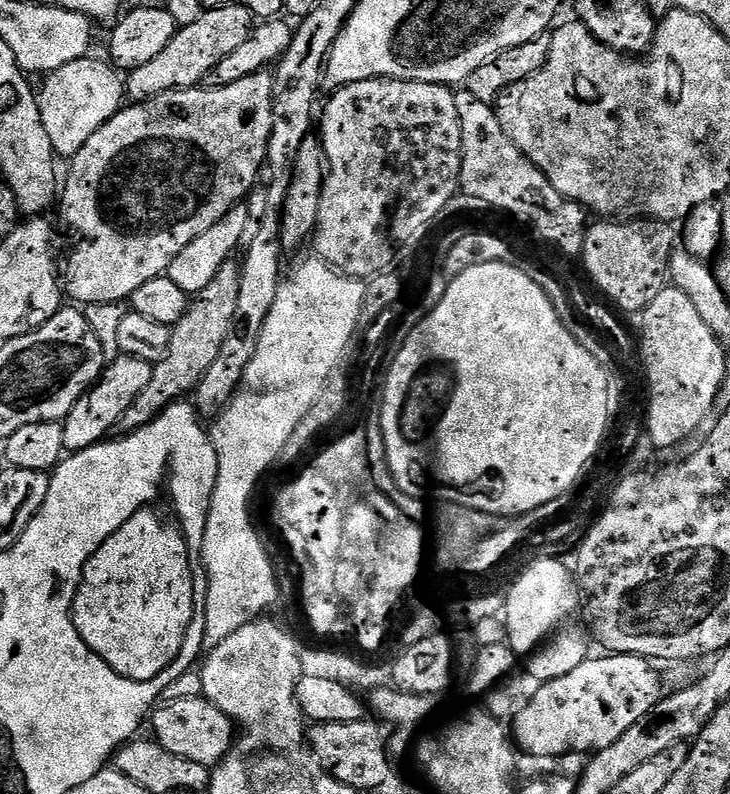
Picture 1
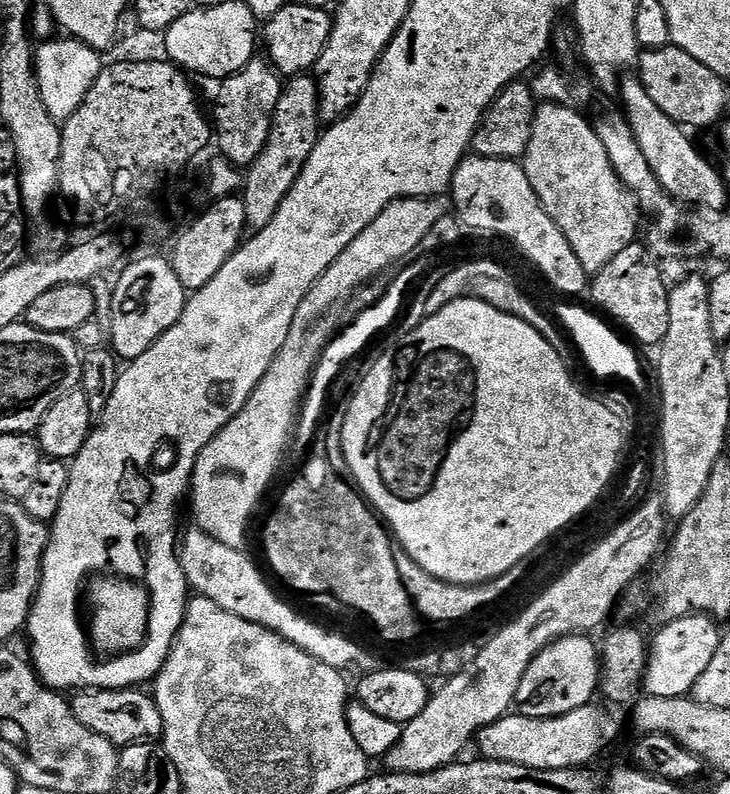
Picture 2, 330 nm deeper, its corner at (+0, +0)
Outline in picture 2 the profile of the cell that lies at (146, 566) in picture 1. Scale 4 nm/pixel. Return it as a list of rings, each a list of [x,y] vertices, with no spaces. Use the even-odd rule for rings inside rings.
[[[113,576],[97,577],[91,584],[88,591],[90,590],[92,618],[88,621],[88,633],[92,646],[104,656],[120,655],[140,648],[149,626],[147,589],[135,581]]]

